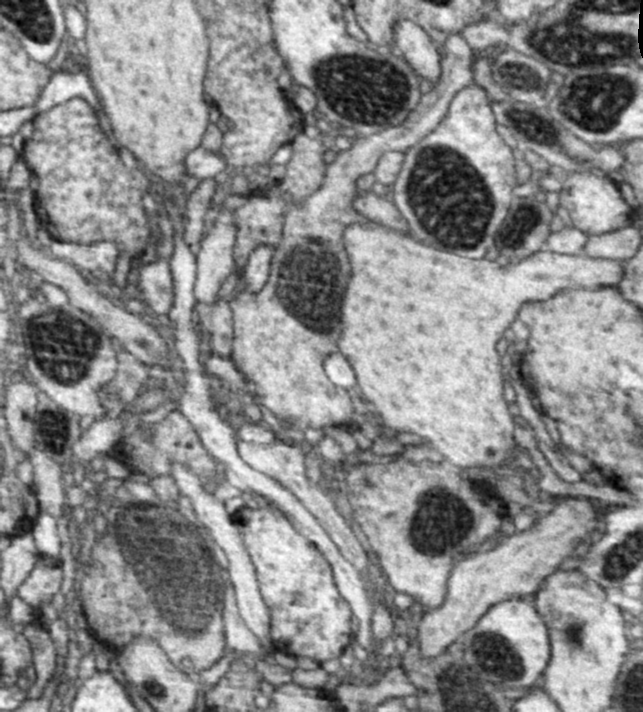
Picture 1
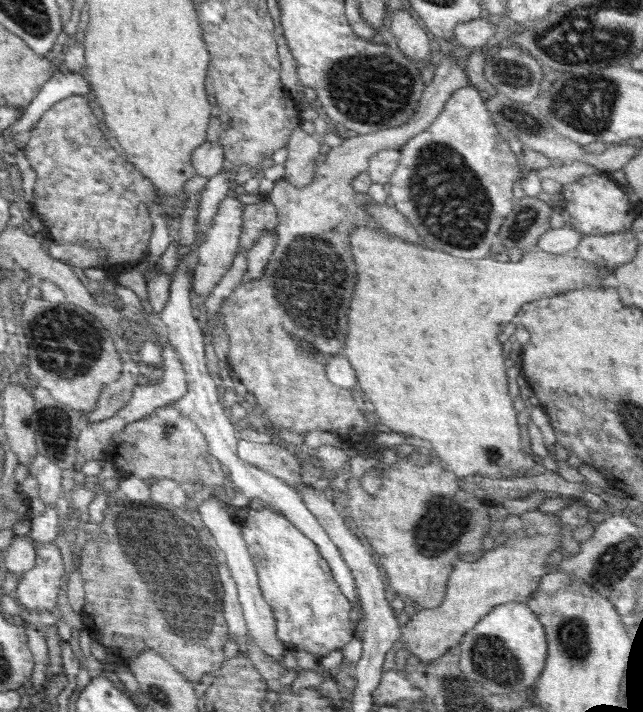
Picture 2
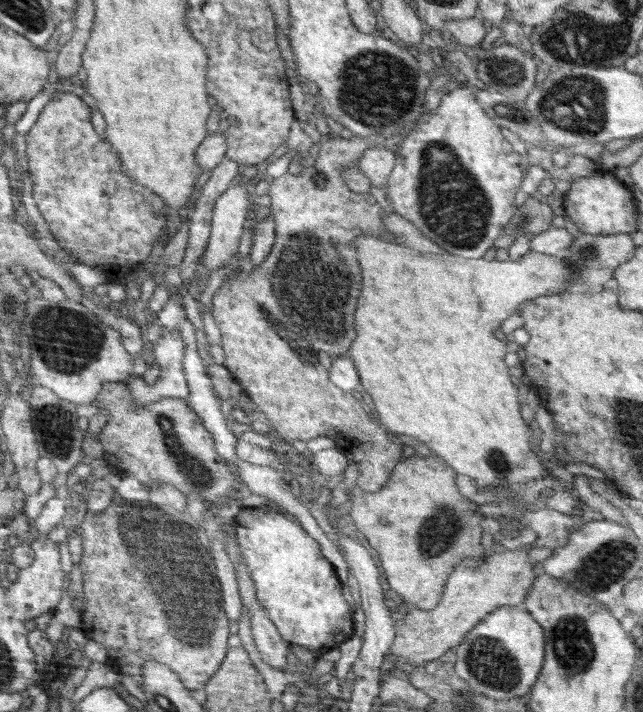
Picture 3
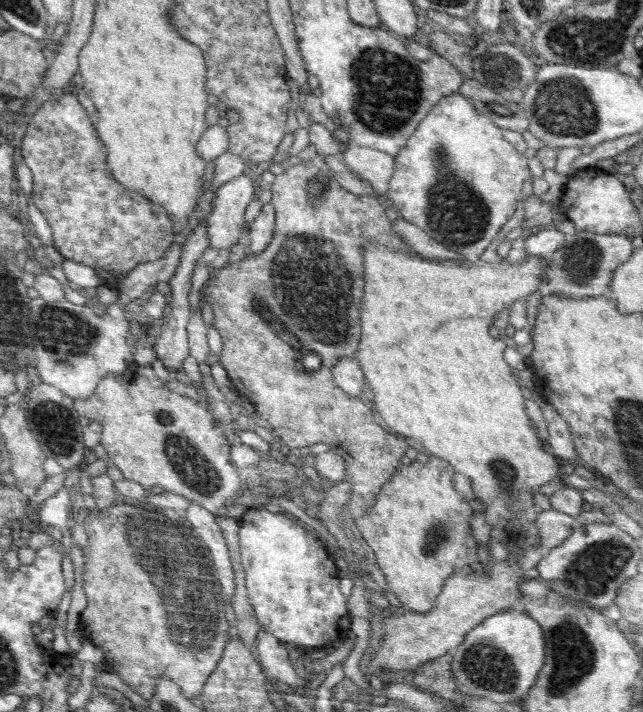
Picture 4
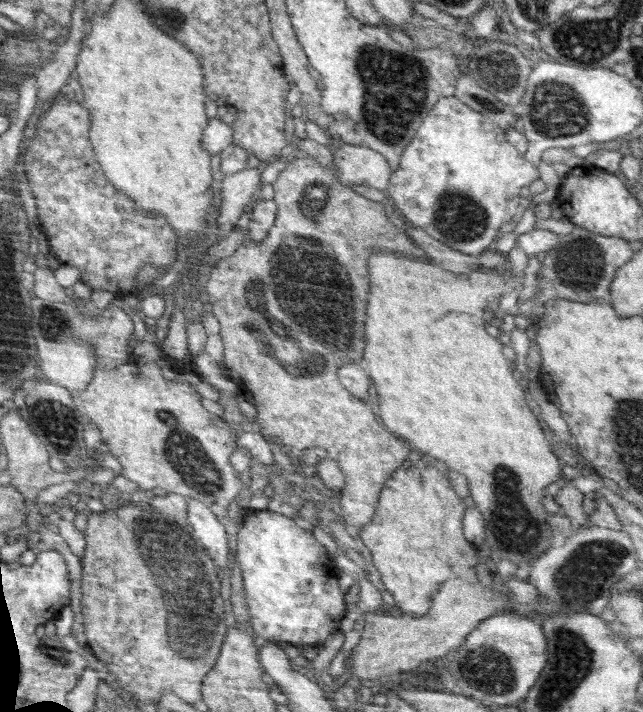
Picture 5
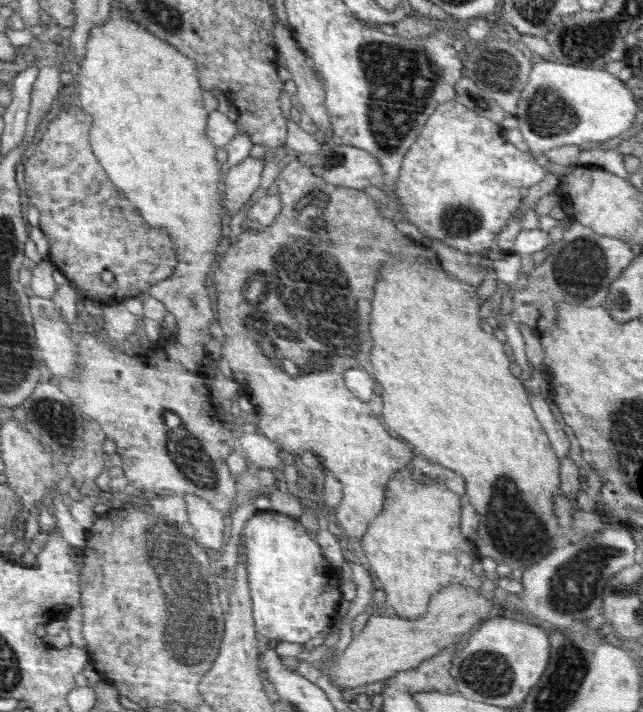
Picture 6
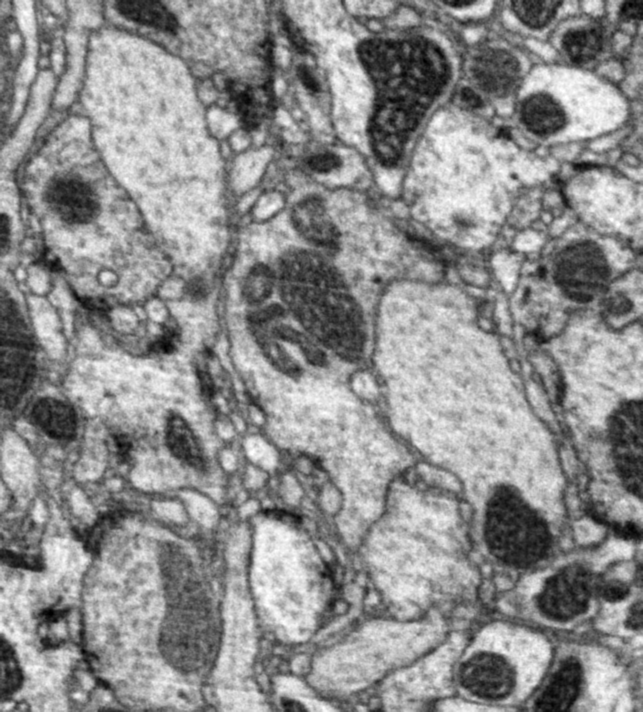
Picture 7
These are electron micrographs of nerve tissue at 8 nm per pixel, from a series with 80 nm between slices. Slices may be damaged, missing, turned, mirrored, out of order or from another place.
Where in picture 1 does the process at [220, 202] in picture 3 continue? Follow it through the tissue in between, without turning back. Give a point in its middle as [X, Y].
[215, 263]

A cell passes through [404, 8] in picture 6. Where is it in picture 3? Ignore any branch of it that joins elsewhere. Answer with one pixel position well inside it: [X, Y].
[364, 20]

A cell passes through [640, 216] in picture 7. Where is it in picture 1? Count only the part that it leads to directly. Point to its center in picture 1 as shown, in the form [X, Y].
[596, 206]

